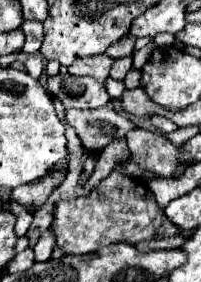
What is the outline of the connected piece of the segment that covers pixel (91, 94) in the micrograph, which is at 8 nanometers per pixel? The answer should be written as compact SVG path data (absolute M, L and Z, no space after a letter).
M60 72L48 78L46 90L56 96L66 108L100 108L106 106L110 96L100 82L90 76L72 76Z

